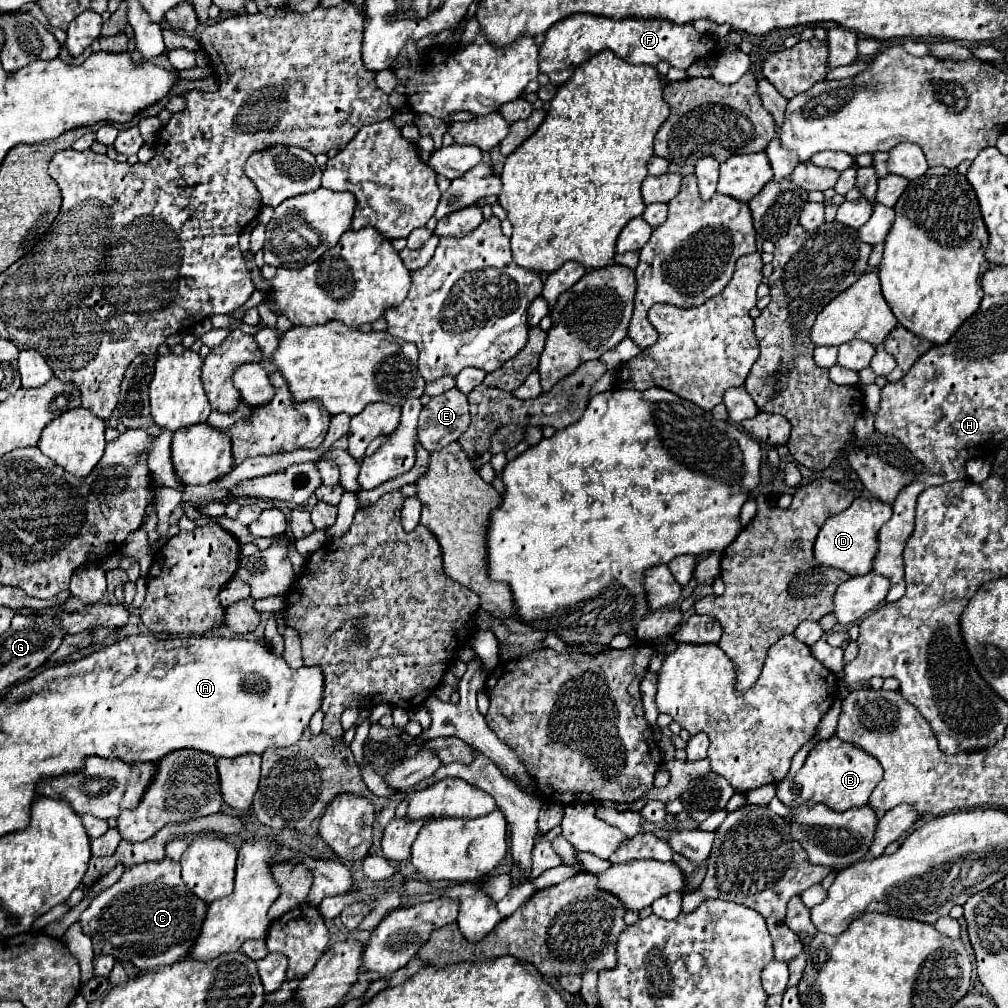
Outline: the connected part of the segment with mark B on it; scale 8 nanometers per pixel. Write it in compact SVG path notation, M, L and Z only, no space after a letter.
M832 736L816 744L806 764L796 774L786 776L776 784L776 796L786 806L804 804L812 808L816 804L826 804L836 812L844 812L852 806L868 804L868 798L880 780L882 780L882 766L874 756L866 754L864 750L860 750L850 742L842 742L838 736Z

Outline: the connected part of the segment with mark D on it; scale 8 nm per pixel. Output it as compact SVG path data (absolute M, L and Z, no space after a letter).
M856 498L850 504L850 508L830 516L820 528L814 544L814 556L818 564L840 568L850 576L868 574L878 554L878 530L890 518L892 518L892 504L886 504L878 498Z

